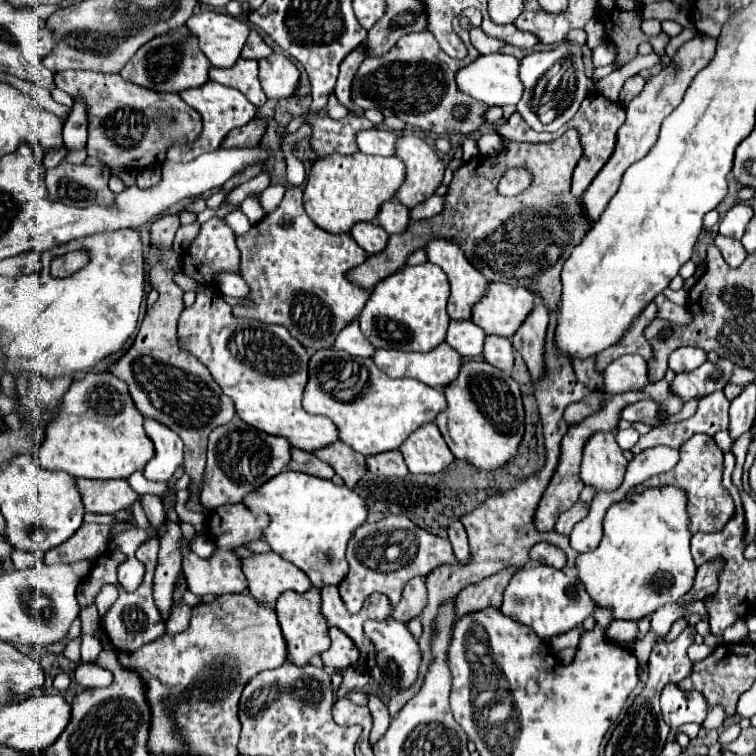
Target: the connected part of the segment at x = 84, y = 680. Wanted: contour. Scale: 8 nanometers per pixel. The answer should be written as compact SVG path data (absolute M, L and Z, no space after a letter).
M81 664L75 670L75 682L81 684L83 688L101 688L101 686L109 686L113 680L113 674L105 668L101 668L99 664Z

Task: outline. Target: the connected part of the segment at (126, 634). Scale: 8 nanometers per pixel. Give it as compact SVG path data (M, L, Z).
M159 538L147 540L137 548L135 556L137 556L137 560L141 560L145 564L145 578L143 578L141 586L137 588L137 592L133 592L133 594L119 590L117 602L113 604L113 608L107 612L107 616L103 620L103 628L119 652L135 652L143 644L149 644L165 634L165 628L161 626L161 614L153 602L153 572L157 566L157 552L159 552Z

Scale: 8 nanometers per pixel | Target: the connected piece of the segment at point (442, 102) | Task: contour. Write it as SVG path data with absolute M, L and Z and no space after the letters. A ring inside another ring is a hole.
M429 31L407 34L395 44L389 54L381 58L365 58L361 62L353 80L353 102L363 110L379 108L383 116L399 116L407 124L425 132L467 136L485 124L485 112L489 110L489 106L473 100L471 96L465 96L455 84L455 74L477 54L479 52L473 48L473 44L469 44L469 56L465 60L455 60L439 48L435 36L429 34ZM459 102L471 108L469 118L463 122L451 118L451 110Z

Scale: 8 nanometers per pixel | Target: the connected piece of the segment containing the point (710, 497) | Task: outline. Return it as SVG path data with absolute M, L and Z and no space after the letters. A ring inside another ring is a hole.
M695 434L689 442L681 448L681 460L677 466L683 466L683 476L699 476L699 496L693 492L689 500L689 518L691 518L691 532L717 532L721 526L729 522L733 516L733 500L721 486L721 472L723 472L723 452L715 444L713 436Z

